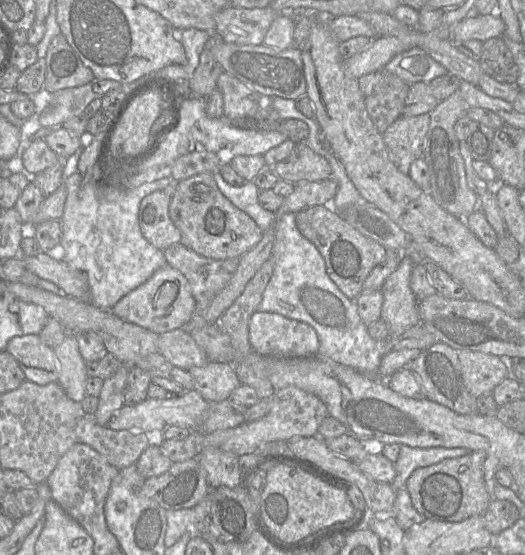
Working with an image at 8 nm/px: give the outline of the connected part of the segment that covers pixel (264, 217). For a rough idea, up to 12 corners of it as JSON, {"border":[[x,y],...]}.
{"border":[[253,181],[221,193],[263,232],[274,271],[257,311],[310,325],[317,356],[377,378],[387,340],[297,228],[258,201]]}

